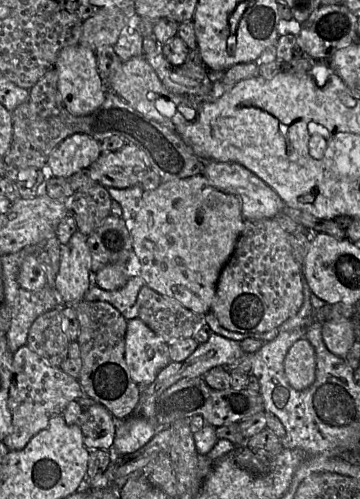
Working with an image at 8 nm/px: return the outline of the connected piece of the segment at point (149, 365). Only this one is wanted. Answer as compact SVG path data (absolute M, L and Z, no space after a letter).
M139 317L128 320L125 361L132 379L141 387L154 382L171 361L169 343L152 331Z

